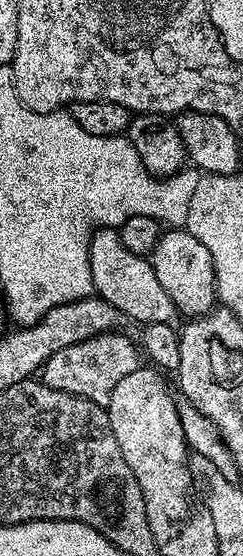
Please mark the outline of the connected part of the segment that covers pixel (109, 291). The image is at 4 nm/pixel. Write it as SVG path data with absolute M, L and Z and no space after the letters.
M102 226L93 232L89 241L89 259L91 260L91 278L93 289L103 299L121 310L126 319L134 318L140 324L158 322L174 325L179 318L177 306L163 292L163 284L159 284L159 276L155 276L152 261L144 254L136 254L123 248L120 229Z

